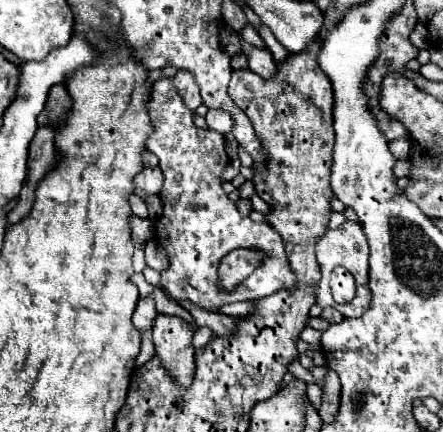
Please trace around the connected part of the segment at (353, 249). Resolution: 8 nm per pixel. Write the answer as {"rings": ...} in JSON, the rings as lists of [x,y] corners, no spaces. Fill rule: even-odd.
{"rings":[[[345,219],[345,223],[337,229],[329,229],[323,237],[319,237],[317,245],[315,245],[315,255],[317,255],[317,261],[319,261],[319,267],[321,267],[321,279],[319,283],[315,285],[315,305],[319,307],[333,307],[337,309],[343,317],[361,317],[365,313],[365,309],[369,307],[369,301],[371,301],[371,291],[369,291],[369,243],[367,243],[367,237],[361,229],[361,223],[359,221],[351,221],[351,219]],[[341,265],[341,267],[347,267],[351,271],[351,275],[355,277],[355,283],[357,283],[357,295],[351,303],[345,303],[345,305],[339,305],[333,301],[331,297],[331,289],[329,289],[329,275],[331,271]]]}

